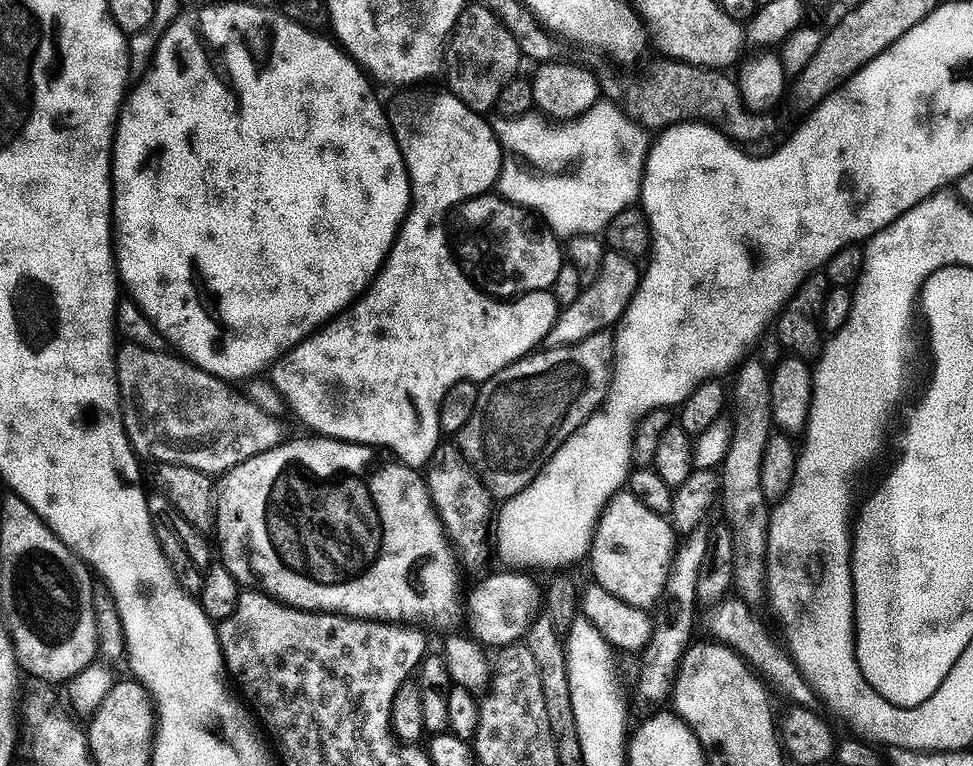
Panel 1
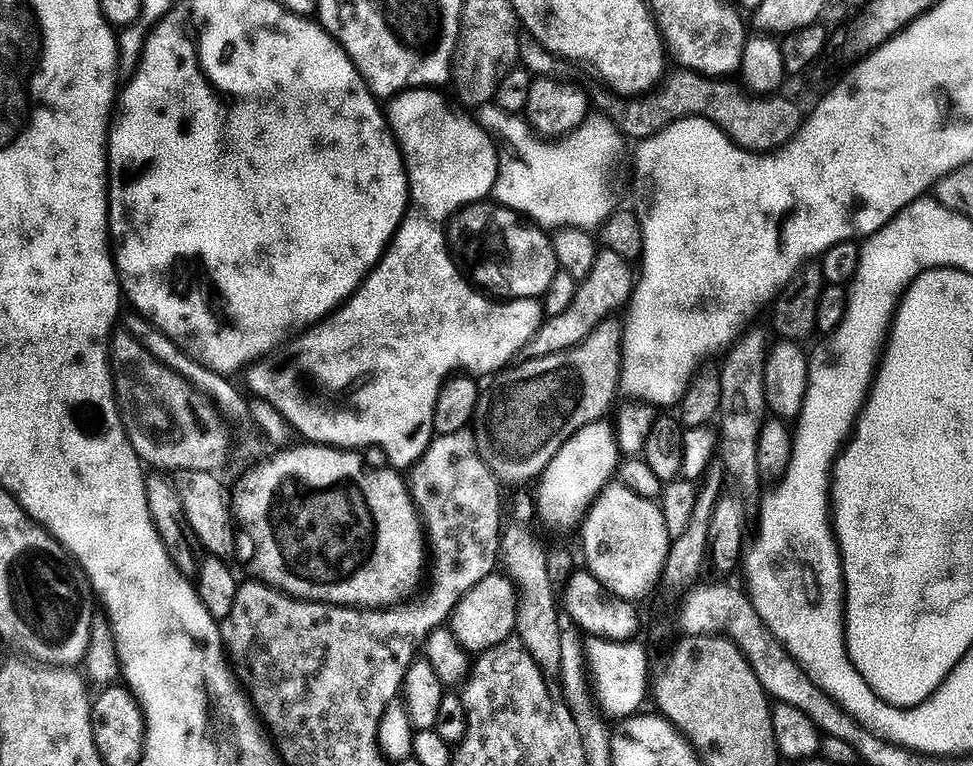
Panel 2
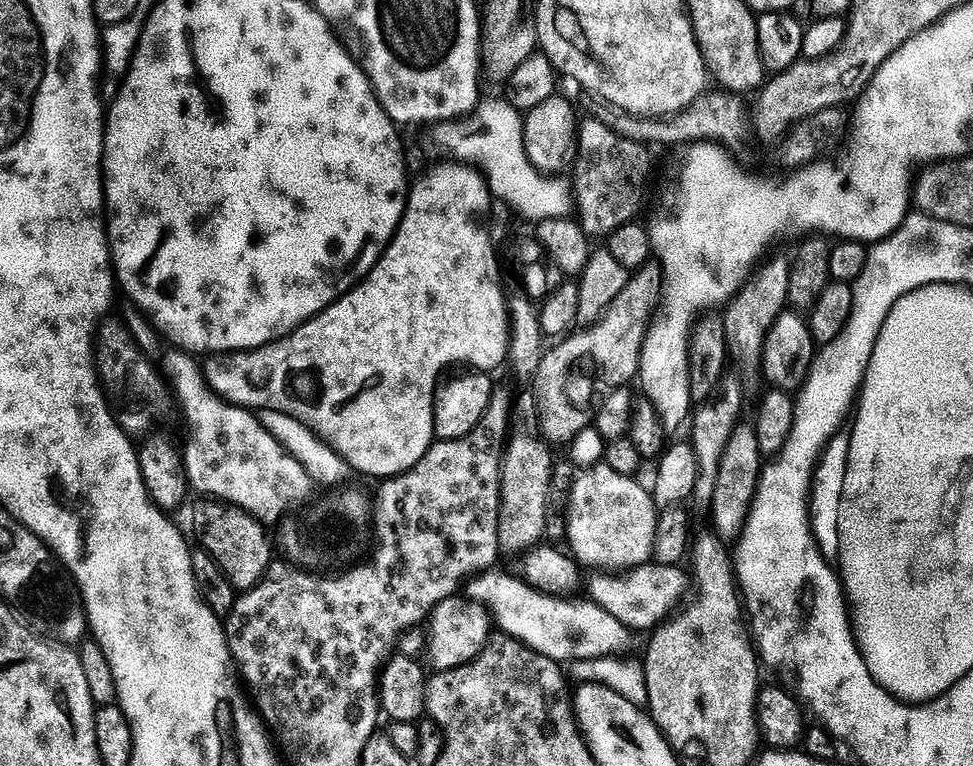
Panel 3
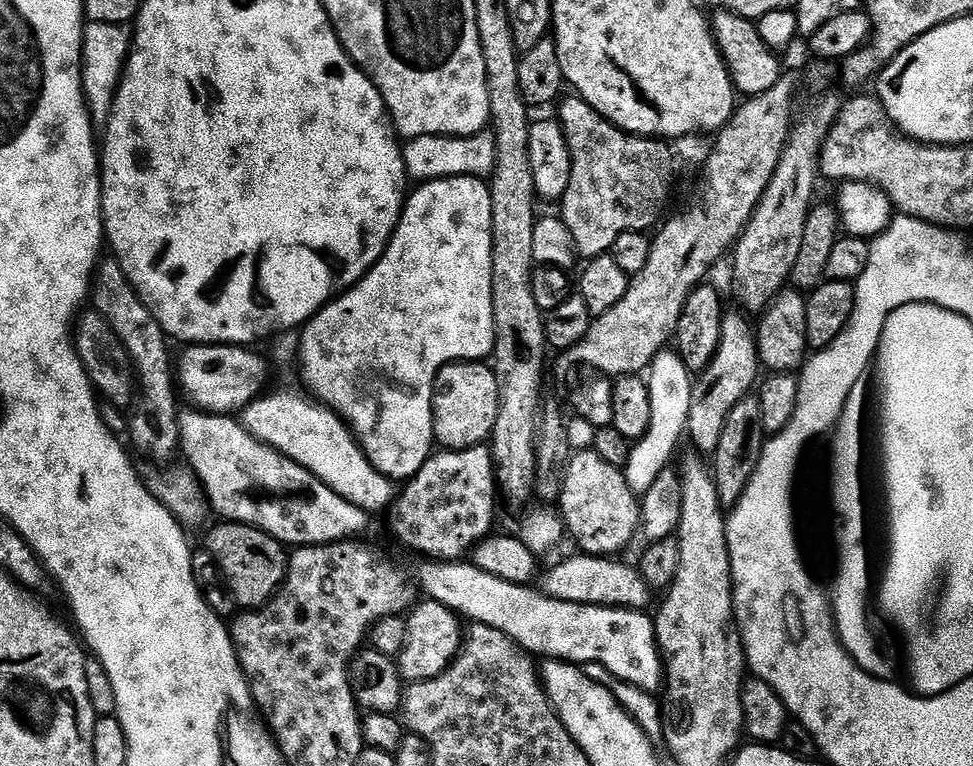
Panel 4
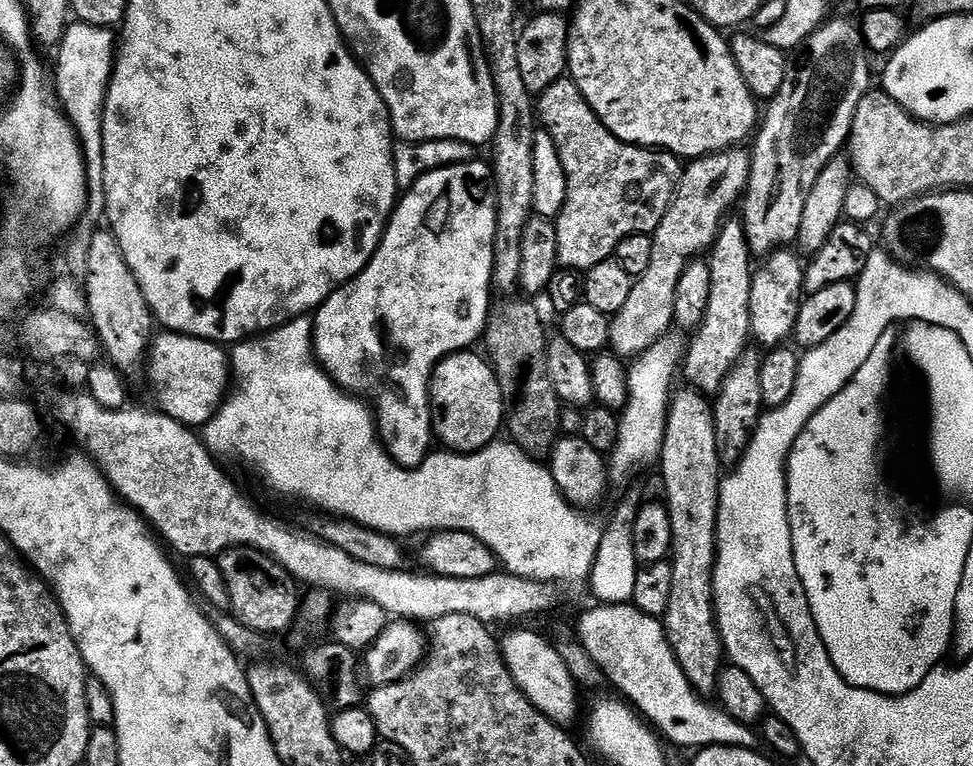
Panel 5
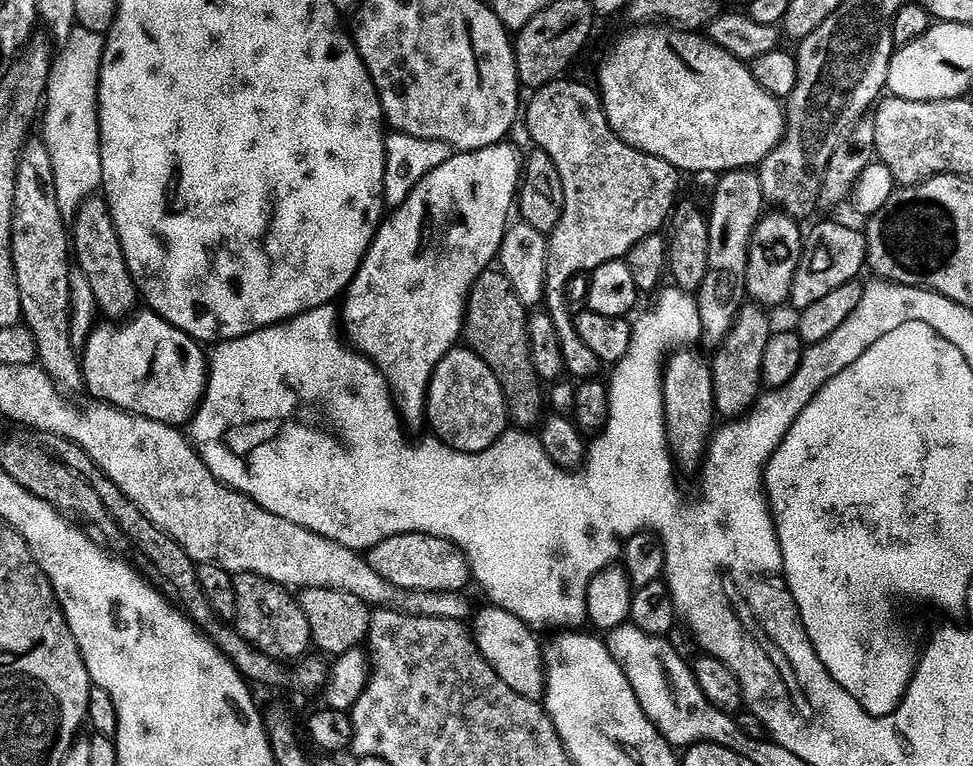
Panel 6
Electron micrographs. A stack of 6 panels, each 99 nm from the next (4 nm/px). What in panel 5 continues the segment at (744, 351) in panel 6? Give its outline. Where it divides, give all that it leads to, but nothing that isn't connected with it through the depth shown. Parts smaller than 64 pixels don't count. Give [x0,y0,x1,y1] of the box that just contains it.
[712,350,765,466]

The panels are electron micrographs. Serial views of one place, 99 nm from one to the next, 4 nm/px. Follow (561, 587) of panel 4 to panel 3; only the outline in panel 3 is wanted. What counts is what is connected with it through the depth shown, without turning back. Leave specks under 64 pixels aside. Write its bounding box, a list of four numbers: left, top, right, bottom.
[590,562,690,632]

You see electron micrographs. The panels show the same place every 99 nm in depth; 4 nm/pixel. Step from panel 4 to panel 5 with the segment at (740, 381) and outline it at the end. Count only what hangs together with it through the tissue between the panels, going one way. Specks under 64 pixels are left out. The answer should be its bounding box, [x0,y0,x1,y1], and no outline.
[682,219,754,396]

